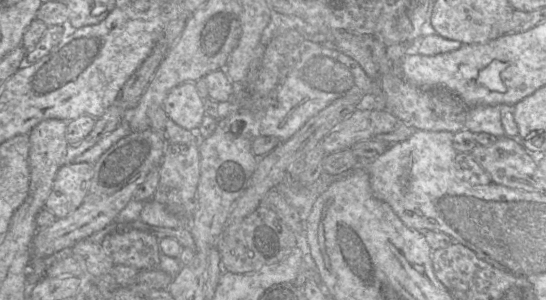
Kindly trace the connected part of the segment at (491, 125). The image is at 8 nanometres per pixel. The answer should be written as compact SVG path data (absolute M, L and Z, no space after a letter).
M476 105L469 107L465 128L475 134L488 133L498 139L505 137L501 122L501 110L497 105Z

